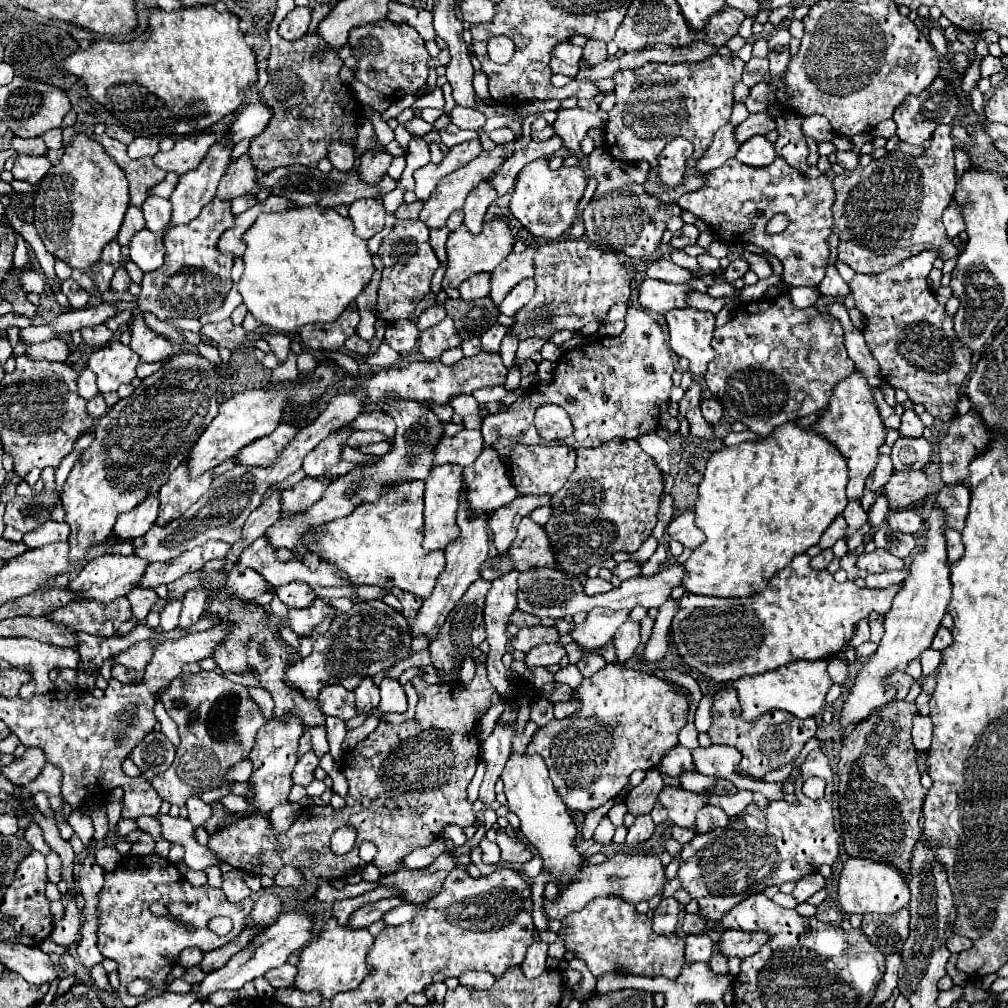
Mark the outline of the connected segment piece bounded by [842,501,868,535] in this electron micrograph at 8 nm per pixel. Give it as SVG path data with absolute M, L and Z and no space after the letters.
M850 501L850 505L844 509L844 513L842 513L844 517L846 517L846 521L848 521L848 535L852 535L856 529L860 529L866 521L868 521L868 515L866 515L866 511L862 509L862 505L860 505L860 501Z

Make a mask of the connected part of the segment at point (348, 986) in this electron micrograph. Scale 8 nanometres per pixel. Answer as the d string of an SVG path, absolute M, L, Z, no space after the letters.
M328 919L322 927L322 933L314 937L300 953L298 953L298 975L294 981L294 989L300 989L304 993L320 991L324 999L332 999L340 991L352 991L356 989L362 979L368 975L366 967L366 953L372 947L374 937L368 933L368 929L348 929L340 927L336 919Z

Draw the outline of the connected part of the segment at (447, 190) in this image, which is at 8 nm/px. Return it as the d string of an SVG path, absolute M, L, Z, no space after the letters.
M496 145L492 151L484 151L480 157L476 157L474 161L470 161L464 169L458 169L458 171L450 173L448 177L440 179L440 185L436 185L436 189L434 189L432 195L430 195L430 199L424 203L424 209L422 209L422 213L420 213L420 221L426 223L430 229L442 229L442 227L446 227L448 215L450 215L452 211L456 211L456 209L462 209L462 205L464 205L464 201L466 201L470 189L476 187L484 177L490 177L490 173L492 173L498 165L502 165L504 159L506 159L504 145Z

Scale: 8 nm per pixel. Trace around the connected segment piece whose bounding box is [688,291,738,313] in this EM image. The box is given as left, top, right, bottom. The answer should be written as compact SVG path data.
M694 291L692 297L688 297L688 307L696 307L696 309L706 309L706 311L718 313L722 309L722 305L728 303L728 301L732 301L732 299L738 299L738 297L728 297L728 299L718 297L718 299L714 299L714 297L708 297L704 293L696 293Z

